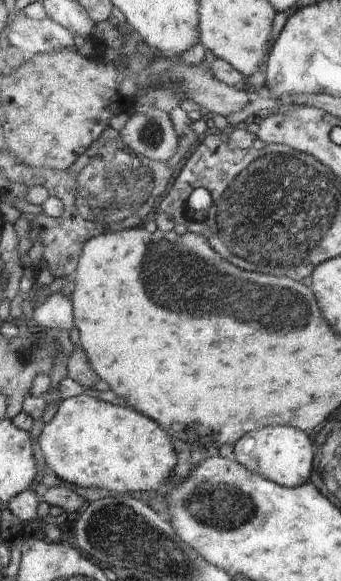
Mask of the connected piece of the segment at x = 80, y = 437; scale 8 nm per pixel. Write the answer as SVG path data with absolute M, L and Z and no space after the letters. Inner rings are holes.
M84 392L61 400L57 414L49 424L43 426L42 434L38 437L45 463L57 477L73 485L99 487L123 495L155 491L169 479L173 467L177 465L177 455L169 434L154 419L133 408L113 405Z

